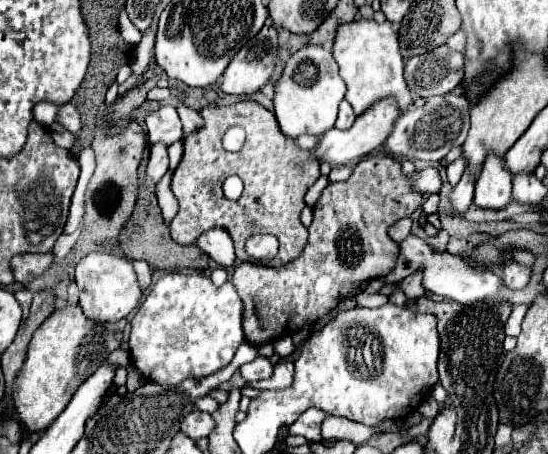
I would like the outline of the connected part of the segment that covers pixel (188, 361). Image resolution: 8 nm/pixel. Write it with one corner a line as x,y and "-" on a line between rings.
168,273
158,279
132,319
130,357
150,381
178,385
186,377
206,377
224,369
244,341
242,301
230,281
216,287
210,277

